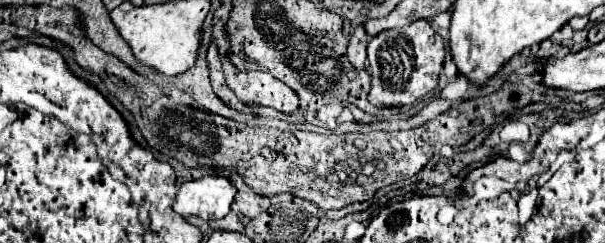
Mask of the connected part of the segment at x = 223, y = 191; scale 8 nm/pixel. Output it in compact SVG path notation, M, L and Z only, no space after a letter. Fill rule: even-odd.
M209 174L181 184L173 210L181 216L199 216L203 220L223 218L229 214L237 188L227 176Z

